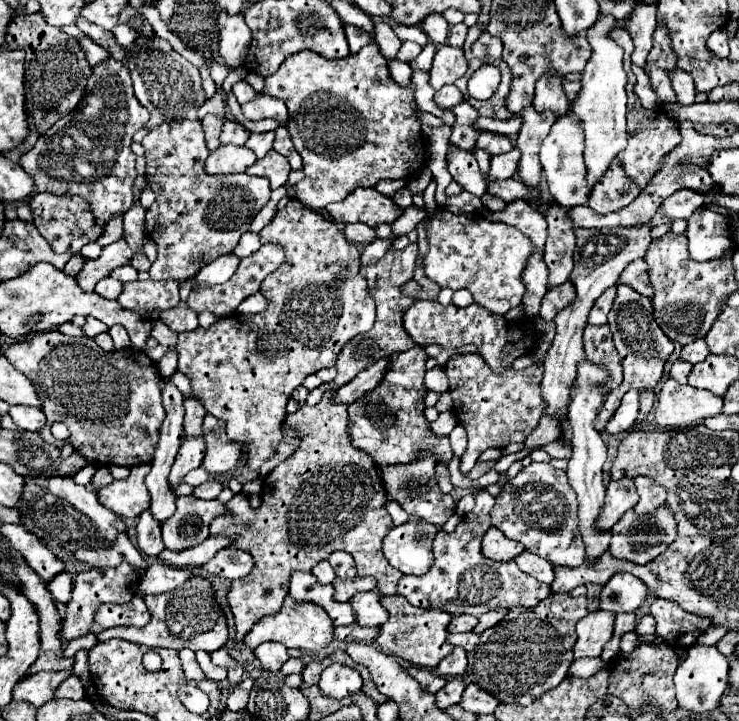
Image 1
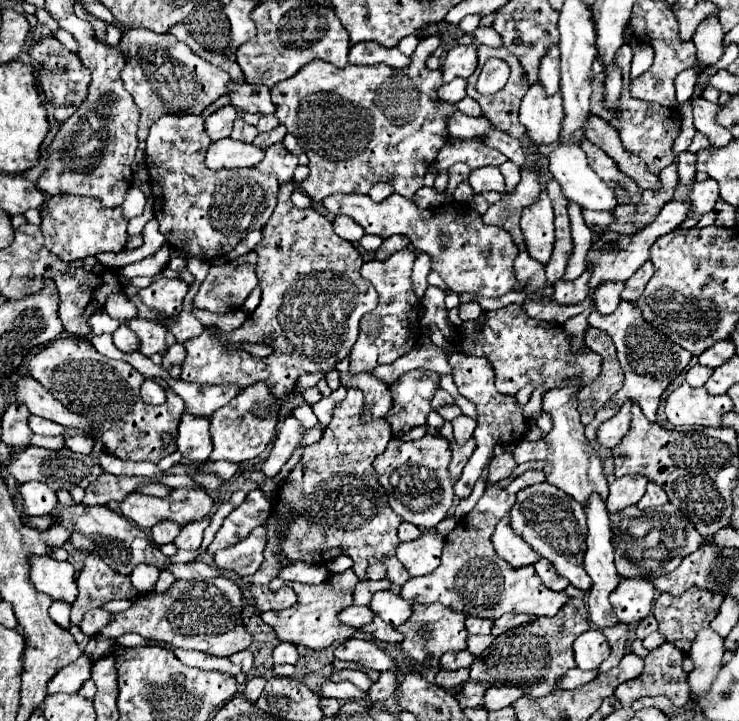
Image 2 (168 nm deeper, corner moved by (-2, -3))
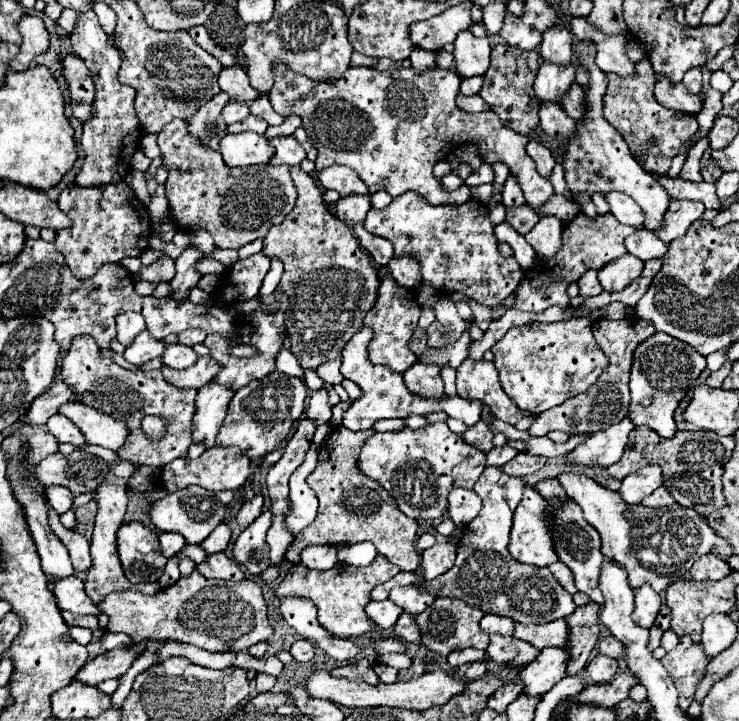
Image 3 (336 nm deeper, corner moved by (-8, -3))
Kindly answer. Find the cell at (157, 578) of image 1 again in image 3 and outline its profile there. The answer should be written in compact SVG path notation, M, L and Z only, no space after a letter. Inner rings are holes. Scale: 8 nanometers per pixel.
M209 554L199 566L197 570L205 576L205 578L223 578L223 580L245 580L245 572L239 568L239 564L229 558L227 554Z

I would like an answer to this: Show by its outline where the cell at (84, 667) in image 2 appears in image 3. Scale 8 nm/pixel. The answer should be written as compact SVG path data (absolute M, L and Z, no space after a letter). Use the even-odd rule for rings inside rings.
M139 642L139 644L131 644L127 648L115 648L115 650L109 650L101 656L97 656L95 660L87 662L79 674L77 674L77 682L83 682L83 684L99 684L103 680L109 680L109 678L119 678L123 676L131 664L145 652L145 642Z

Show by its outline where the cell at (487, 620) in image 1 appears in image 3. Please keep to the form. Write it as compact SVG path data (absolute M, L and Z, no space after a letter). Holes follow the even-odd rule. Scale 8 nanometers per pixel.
M555 620L555 622L539 624L539 626L517 624L513 636L543 650L545 646L565 646L565 640L569 640L569 626L565 624L565 620Z

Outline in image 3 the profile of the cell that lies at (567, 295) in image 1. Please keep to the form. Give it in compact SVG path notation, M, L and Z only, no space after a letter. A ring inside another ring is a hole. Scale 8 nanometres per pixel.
M589 270L579 278L579 288L581 288L581 296L597 296L603 292L599 280L597 280L597 270Z

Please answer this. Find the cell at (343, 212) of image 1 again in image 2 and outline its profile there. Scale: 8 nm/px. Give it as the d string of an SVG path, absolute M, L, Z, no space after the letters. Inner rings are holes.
M341 194L325 198L323 206L335 216L351 216L367 234L377 234L381 238L393 234L409 236L415 248L431 256L431 270L439 272L447 288L455 294L469 292L483 298L499 298L515 290L517 280L513 274L513 260L519 250L515 248L511 234L503 228L483 224L481 214L469 204L451 202L443 204L443 208L423 210L399 194L391 194L383 202L373 202L369 196L361 194Z

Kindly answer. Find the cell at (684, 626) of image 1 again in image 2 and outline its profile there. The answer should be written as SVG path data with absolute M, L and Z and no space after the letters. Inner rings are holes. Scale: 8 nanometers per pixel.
M697 588L685 592L683 596L677 596L677 598L671 594L659 594L659 598L653 604L653 616L657 618L659 632L665 636L665 640L675 644L681 652L689 652L689 646L695 640L697 632L707 628L709 622L717 616L721 602L723 602L721 594L713 594L713 592L697 590Z

